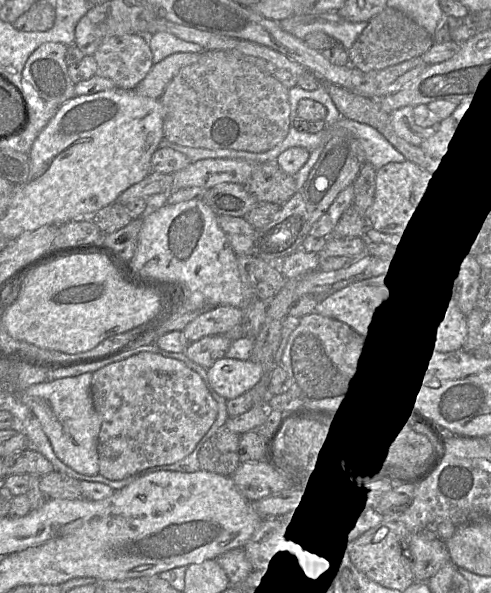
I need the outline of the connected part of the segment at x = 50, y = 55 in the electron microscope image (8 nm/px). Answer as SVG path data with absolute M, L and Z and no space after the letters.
M43 43L29 56L22 71L23 79L49 104L61 105L75 96L65 59L67 47Z

